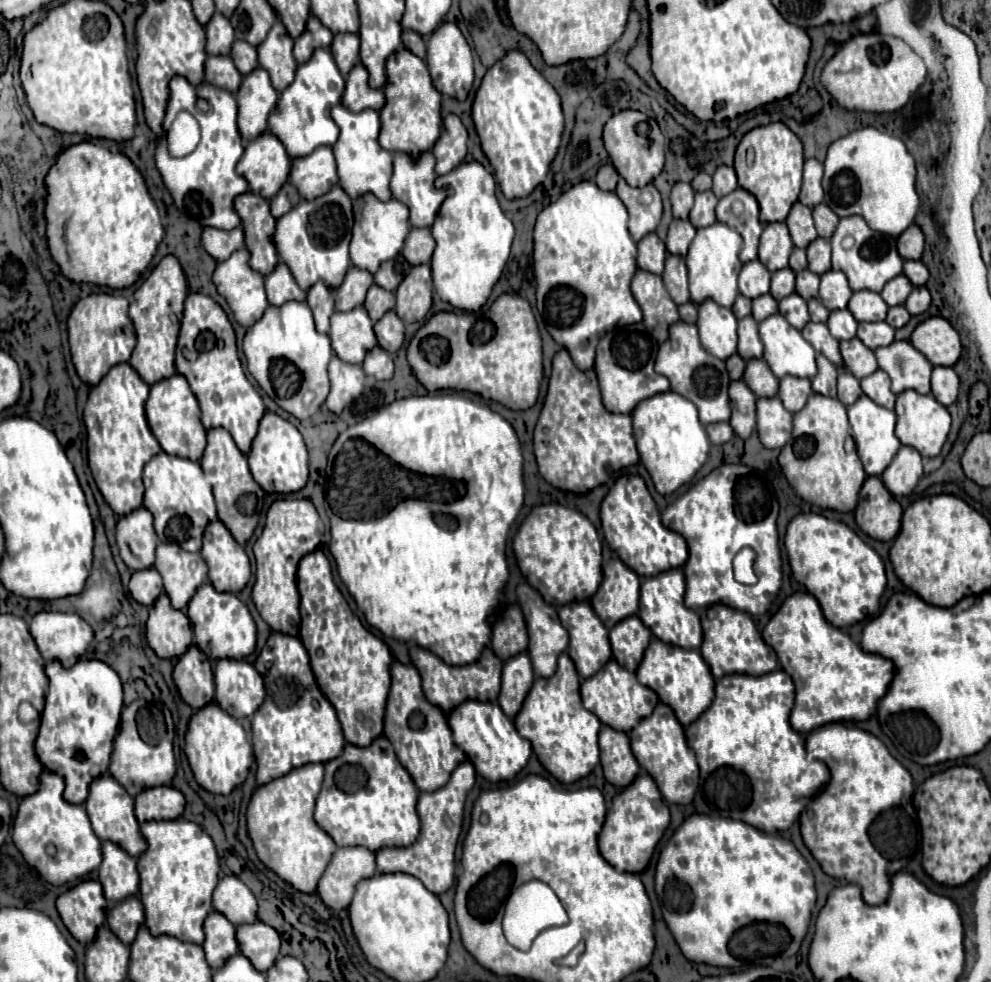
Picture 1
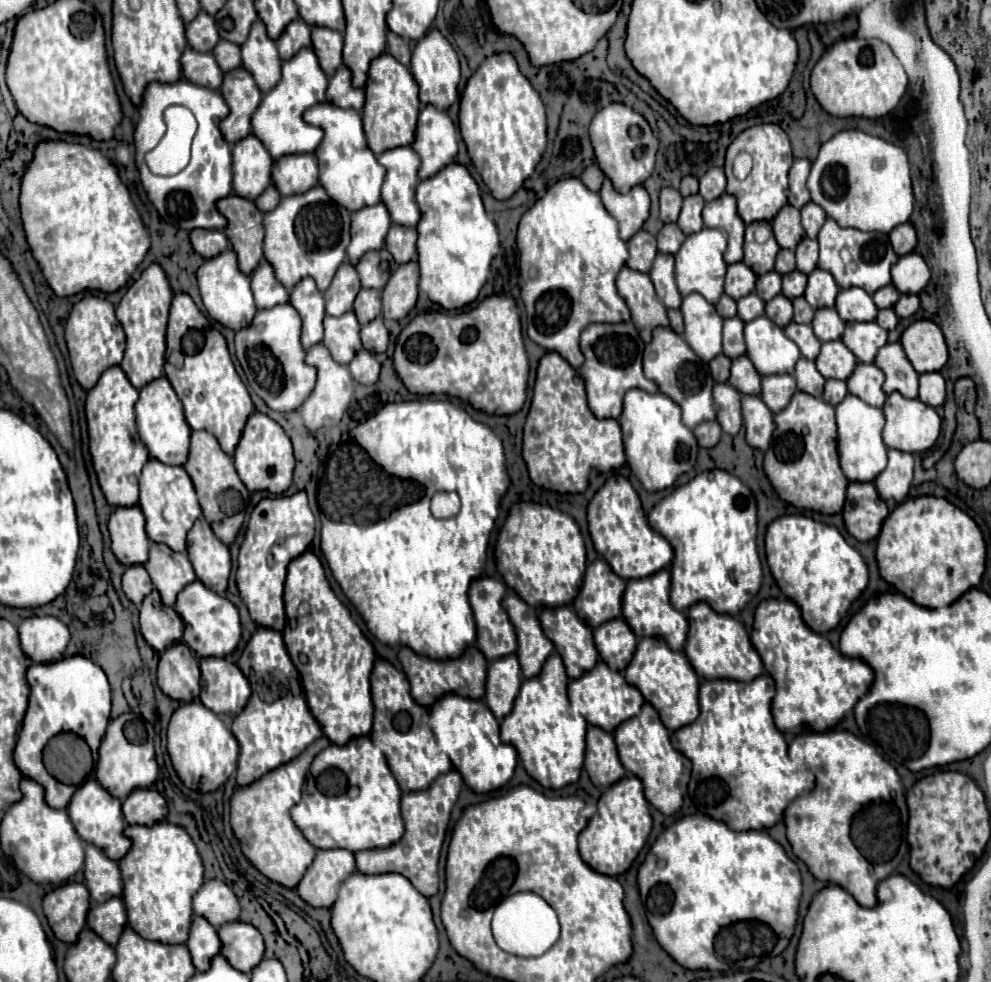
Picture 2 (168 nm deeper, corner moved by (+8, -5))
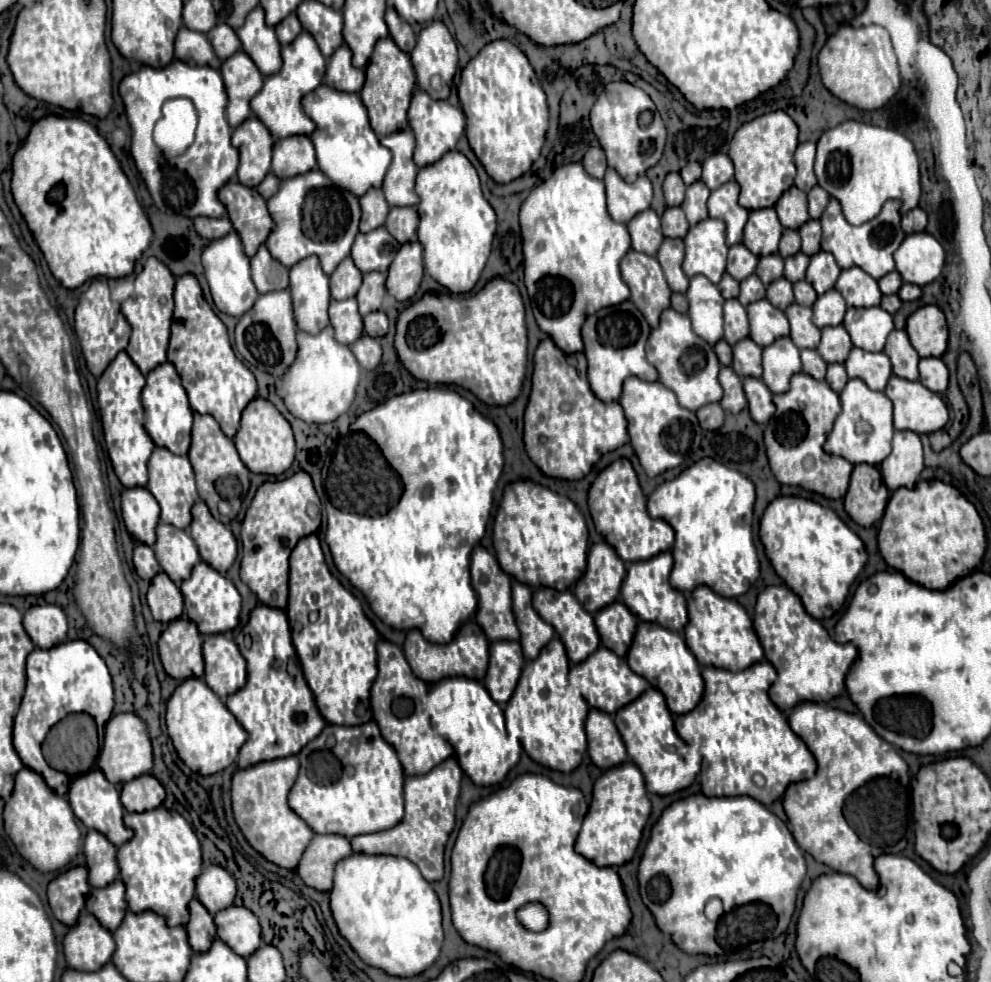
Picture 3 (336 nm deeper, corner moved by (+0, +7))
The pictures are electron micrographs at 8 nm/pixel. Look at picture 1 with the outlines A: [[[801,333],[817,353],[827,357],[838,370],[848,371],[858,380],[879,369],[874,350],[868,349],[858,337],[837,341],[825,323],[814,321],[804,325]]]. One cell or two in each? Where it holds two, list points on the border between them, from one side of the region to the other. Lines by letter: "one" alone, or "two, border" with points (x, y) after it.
A: two, border (839, 341), (838, 350), (843, 369)

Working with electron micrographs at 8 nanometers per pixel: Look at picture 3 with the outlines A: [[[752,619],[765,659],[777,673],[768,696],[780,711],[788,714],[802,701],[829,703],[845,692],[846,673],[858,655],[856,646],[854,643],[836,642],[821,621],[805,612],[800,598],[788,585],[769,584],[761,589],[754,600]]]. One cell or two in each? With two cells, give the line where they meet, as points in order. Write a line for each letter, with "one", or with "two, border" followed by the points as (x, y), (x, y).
A: one

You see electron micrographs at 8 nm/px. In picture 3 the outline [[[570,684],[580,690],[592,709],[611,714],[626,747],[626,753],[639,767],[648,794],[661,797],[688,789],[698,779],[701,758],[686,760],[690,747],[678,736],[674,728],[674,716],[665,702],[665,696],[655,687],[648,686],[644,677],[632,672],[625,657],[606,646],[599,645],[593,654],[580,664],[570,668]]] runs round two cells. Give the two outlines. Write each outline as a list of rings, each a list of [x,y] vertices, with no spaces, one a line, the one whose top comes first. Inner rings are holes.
[[[599,645],[598,649],[588,655],[583,662],[576,663],[570,668],[570,684],[580,690],[580,694],[592,709],[601,710],[612,716],[621,707],[636,700],[648,687],[646,679],[628,667],[625,657],[612,653],[612,650],[603,645]]]
[[[648,686],[636,700],[621,707],[612,716],[616,729],[620,732],[626,747],[626,753],[639,767],[648,794],[661,797],[688,789],[698,779],[701,770],[701,758],[686,760],[690,747],[678,736],[674,728],[674,716],[665,702],[665,696],[655,687]]]

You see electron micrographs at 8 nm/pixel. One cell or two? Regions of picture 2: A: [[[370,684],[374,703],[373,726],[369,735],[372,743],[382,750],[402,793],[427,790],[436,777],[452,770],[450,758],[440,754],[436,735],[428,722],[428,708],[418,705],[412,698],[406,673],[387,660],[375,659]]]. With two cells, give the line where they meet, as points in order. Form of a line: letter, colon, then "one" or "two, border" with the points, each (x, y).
A: one

